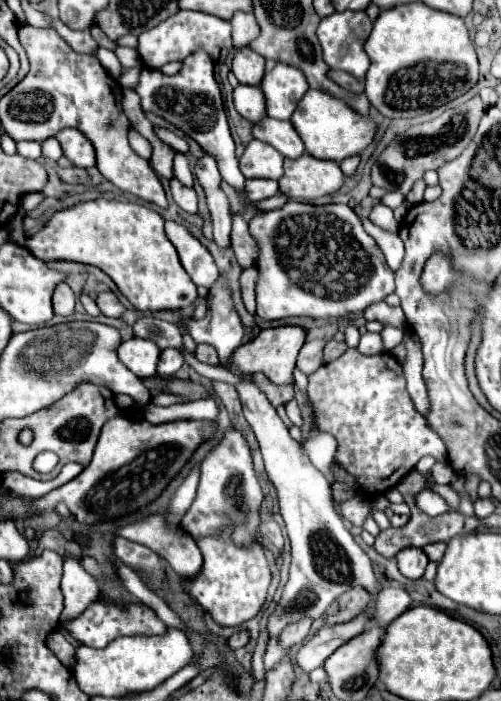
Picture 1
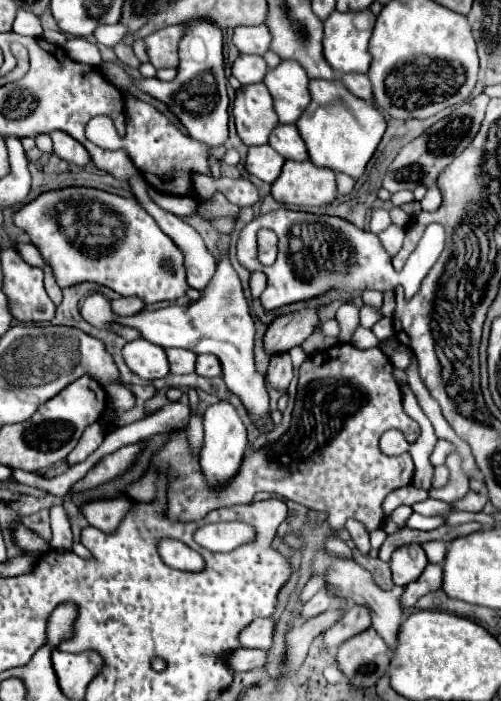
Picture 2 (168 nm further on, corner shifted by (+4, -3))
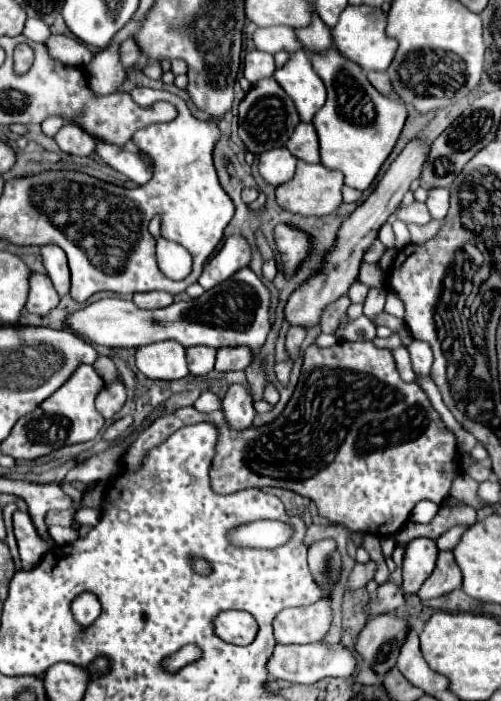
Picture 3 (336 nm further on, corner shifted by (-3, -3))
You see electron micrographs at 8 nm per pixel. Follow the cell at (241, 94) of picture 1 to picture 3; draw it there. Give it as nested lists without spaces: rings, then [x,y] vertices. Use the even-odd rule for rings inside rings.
[[[271,77],[257,81],[249,89],[245,99],[239,103],[239,137],[245,143],[247,151],[251,151],[255,155],[259,155],[267,149],[283,147],[285,141],[291,137],[297,123],[299,123],[299,115],[293,107],[293,101],[279,87],[279,83]]]

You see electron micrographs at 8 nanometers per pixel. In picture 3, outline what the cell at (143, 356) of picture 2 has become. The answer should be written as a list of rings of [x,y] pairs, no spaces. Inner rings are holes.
[[[161,341],[139,347],[135,353],[137,369],[149,379],[183,379],[189,375],[185,347],[177,341]]]

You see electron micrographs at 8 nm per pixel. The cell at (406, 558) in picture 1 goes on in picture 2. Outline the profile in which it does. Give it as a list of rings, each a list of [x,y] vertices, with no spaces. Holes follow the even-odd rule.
[[[404,545],[392,553],[392,575],[394,575],[394,585],[406,587],[408,583],[416,581],[416,577],[422,575],[424,567],[428,565],[426,553],[420,545]]]

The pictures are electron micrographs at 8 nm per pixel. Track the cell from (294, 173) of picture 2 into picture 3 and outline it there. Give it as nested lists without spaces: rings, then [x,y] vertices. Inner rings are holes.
[[[297,161],[297,171],[291,181],[277,187],[277,203],[293,213],[301,215],[329,215],[341,205],[341,187],[343,187],[343,173],[325,169],[321,163],[311,165],[305,161]]]

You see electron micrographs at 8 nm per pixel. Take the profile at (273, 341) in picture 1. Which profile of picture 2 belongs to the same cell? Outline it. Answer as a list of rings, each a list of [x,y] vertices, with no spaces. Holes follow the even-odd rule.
[[[308,307],[288,315],[278,315],[264,337],[264,347],[268,353],[290,351],[296,345],[302,345],[318,325],[318,309]]]

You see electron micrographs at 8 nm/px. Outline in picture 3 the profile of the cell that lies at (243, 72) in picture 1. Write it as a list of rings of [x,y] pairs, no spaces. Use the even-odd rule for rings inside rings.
[[[249,51],[243,61],[243,77],[249,83],[257,83],[259,79],[271,77],[275,71],[275,61],[271,53],[263,51]]]

